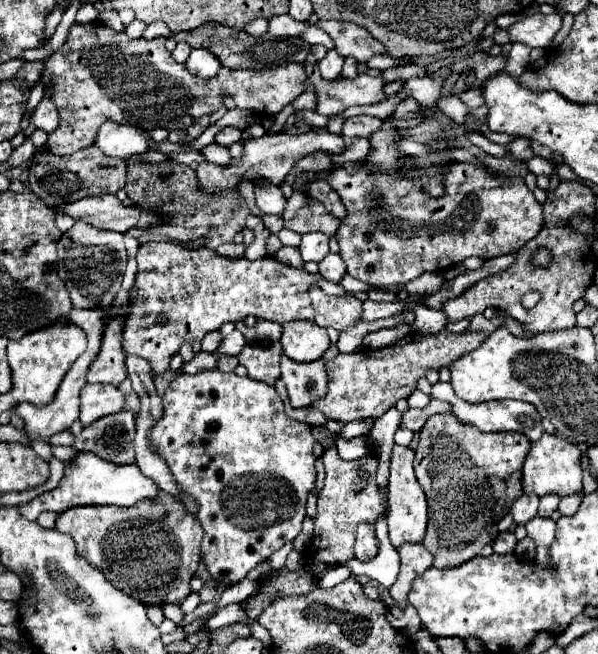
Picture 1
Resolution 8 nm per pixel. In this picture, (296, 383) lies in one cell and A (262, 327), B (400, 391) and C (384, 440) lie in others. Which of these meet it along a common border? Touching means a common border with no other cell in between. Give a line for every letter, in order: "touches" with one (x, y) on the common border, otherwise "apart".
A: apart
B: touches (327, 386)
C: apart

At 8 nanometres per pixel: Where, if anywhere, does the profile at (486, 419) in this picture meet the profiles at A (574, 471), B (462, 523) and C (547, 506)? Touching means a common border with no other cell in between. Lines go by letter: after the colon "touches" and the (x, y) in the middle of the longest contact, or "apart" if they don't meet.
A: touches (538, 439)
B: touches (489, 432)
C: apart

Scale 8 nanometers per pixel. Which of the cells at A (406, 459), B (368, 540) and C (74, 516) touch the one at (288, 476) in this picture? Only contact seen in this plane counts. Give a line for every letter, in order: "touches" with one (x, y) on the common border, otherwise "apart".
A: apart
B: apart
C: touches (201, 539)

